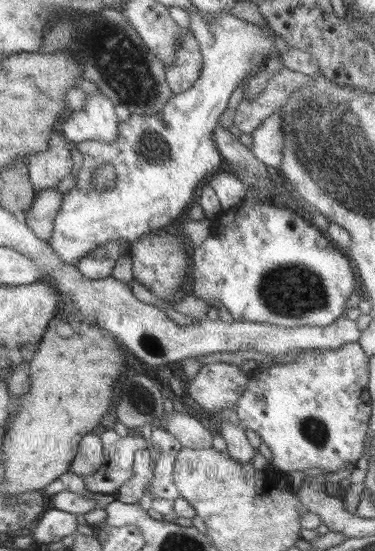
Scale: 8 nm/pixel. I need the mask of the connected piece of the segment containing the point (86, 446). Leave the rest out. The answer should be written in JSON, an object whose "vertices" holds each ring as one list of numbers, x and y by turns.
{"vertices":[[98,431,82,436,78,451,72,460,70,470,77,476,86,477,100,469,103,460,103,443]]}

